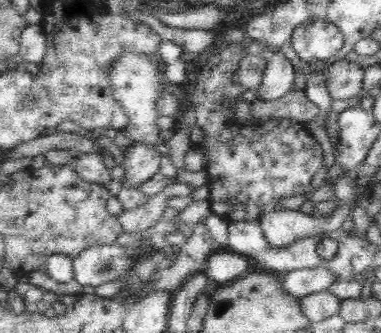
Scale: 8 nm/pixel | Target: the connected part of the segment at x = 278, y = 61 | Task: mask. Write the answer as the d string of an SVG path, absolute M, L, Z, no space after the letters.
M253 41L248 47L248 53L263 56L267 61L263 81L257 89L259 100L271 102L283 98L294 87L294 66L286 56L257 41Z

